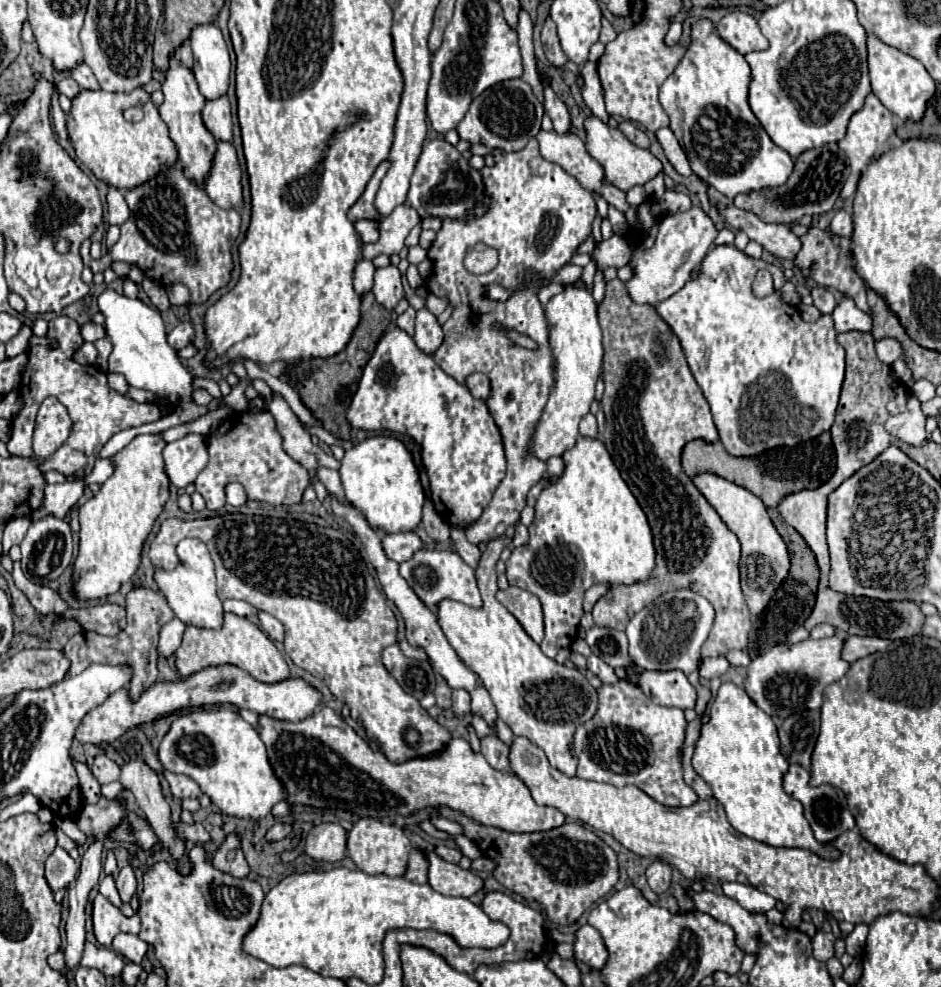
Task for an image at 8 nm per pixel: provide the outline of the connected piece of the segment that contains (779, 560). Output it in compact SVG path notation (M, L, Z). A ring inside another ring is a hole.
M698 473L692 477L692 483L706 497L706 501L714 507L714 511L720 515L720 519L726 523L726 527L740 539L740 545L742 545L740 565L744 565L744 575L742 575L744 589L742 591L744 591L750 613L752 615L762 613L762 609L768 605L768 601L772 599L778 585L788 575L790 559L788 559L786 543L774 529L764 503L748 489L744 489L736 483L730 483L728 479L714 475L714 473Z

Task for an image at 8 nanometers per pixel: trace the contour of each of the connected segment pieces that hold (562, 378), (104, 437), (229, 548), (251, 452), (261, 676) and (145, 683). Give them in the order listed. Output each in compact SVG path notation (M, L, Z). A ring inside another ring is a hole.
M566 285L562 293L554 295L546 303L544 313L546 313L546 323L548 323L548 341L552 347L552 355L556 359L556 385L550 393L550 399L546 403L546 409L544 409L542 419L538 423L538 429L532 437L532 453L542 461L546 461L552 455L562 455L566 449L570 449L576 443L578 423L590 411L590 403L594 401L594 387L596 387L596 379L602 371L602 355L604 355L602 331L600 331L598 317L596 317L596 303L584 287Z
M66 315L54 317L50 321L46 337L54 339L56 347L46 347L46 345L30 347L28 365L24 373L24 383L28 385L28 393L22 397L24 399L22 411L12 419L12 437L8 443L8 451L10 455L16 455L16 457L34 455L32 436L38 407L44 401L44 397L54 395L68 409L68 415L72 419L72 433L62 443L62 447L50 459L46 459L46 463L40 465L40 469L42 471L56 469L64 475L88 475L94 467L94 461L98 459L100 449L112 435L130 427L156 421L162 417L162 413L154 403L142 405L126 395L116 393L114 389L108 387L108 379L102 369L96 371L94 365L80 365L74 359L74 353L84 343L84 339L80 335L80 325L72 317L66 317Z
M226 513L216 517L198 519L166 519L160 525L158 535L150 543L150 559L154 567L174 569L178 563L176 545L180 539L198 537L208 545L212 561L216 563L218 577L218 597L224 599L244 599L260 611L274 615L286 631L284 651L290 659L310 671L314 677L328 685L332 695L350 707L352 719L360 721L372 741L390 757L390 761L406 761L410 757L422 757L426 753L436 753L446 745L450 733L436 723L422 705L402 691L394 677L386 671L382 663L382 651L396 643L398 623L392 609L386 603L384 593L378 589L374 577L368 573L366 563L354 543L338 529L320 527L296 519L274 519L244 513Z
M242 411L224 421L212 435L208 435L210 469L203 469L195 480L196 491L206 499L206 507L218 511L224 503L224 485L238 481L244 485L250 499L266 501L272 505L300 503L310 477L282 447L282 435L276 429L276 419L268 413Z
M224 613L224 625L220 629L204 629L196 625L186 625L184 637L180 647L176 649L176 669L182 679L206 669L206 667L216 667L216 665L236 665L244 671L248 671L254 679L264 681L264 683L276 683L288 677L288 665L284 661L284 655L276 649L276 645L266 637L266 633L250 623L246 617L234 615L234 613Z
M136 587L134 591L130 591L126 595L126 613L128 613L128 625L114 639L102 637L94 631L80 631L66 643L64 655L70 661L70 669L68 669L66 677L74 677L74 675L82 673L88 665L94 665L94 663L128 665L132 669L132 679L128 683L128 695L132 701L138 701L140 695L156 683L156 677L158 677L158 671L156 671L158 631L164 623L174 619L174 613L168 607L168 603L160 591L152 591L152 589L144 589L144 587Z

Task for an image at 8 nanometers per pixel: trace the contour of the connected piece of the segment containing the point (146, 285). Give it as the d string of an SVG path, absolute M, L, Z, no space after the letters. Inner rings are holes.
M144 277L144 281L142 281L142 289L144 289L144 293L150 297L152 305L156 305L160 311L166 311L166 309L170 309L168 295L166 295L166 291L164 291L164 287L162 287L160 283L152 281L150 277Z

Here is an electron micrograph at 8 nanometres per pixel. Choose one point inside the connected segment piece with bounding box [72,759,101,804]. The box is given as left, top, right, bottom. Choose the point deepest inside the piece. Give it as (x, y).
(90, 790)

